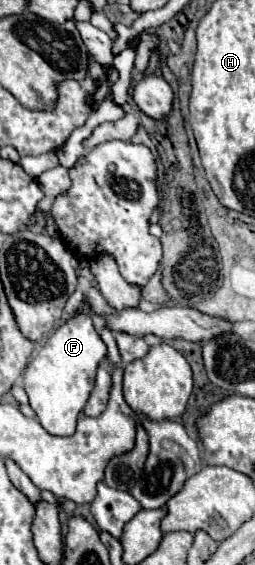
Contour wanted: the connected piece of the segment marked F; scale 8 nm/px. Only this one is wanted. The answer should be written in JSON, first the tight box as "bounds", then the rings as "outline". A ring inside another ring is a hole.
{"bounds":[23,300,107,436],"outline":[[[83,300],[83,308],[65,320],[49,338],[27,366],[23,380],[29,404],[35,410],[41,426],[55,436],[73,436],[79,414],[93,390],[99,364],[107,358],[107,346],[95,330],[89,314],[89,304]]]}

